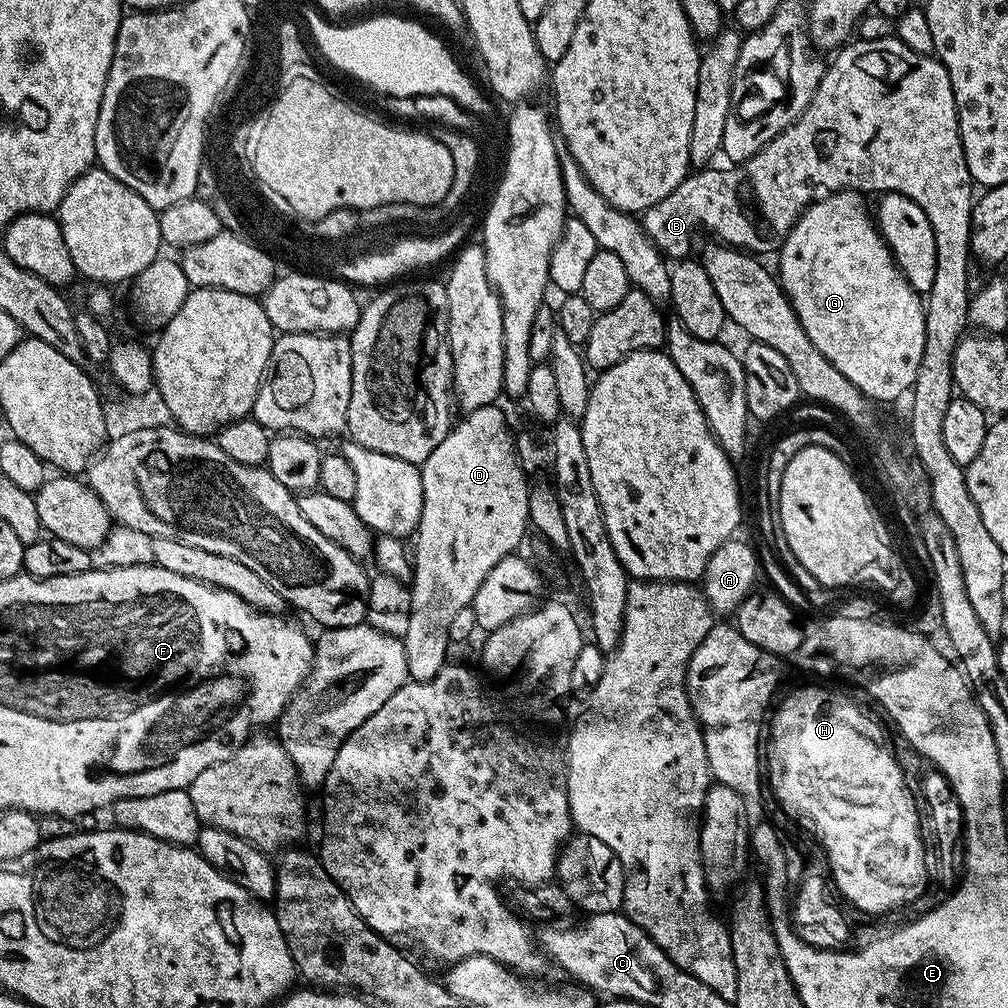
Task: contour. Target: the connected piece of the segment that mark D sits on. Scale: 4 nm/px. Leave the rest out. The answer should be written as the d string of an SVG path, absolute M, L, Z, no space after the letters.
M493 404L490 407L482 407L475 411L471 417L466 418L464 422L453 425L443 439L440 440L437 449L430 454L424 464L420 466L423 474L423 506L422 519L419 526L419 532L414 541L414 549L412 552L412 576L409 583L408 595L408 618L406 626L406 634L402 642L406 652L407 670L409 679L418 684L429 684L440 675L447 665L446 648L449 644L447 637L447 626L451 624L451 620L455 615L465 611L471 599L471 595L475 592L475 588L481 579L485 577L487 571L493 566L497 560L509 555L513 555L522 544L522 527L520 523L525 523L526 509L524 507L524 465L522 463L518 444L515 444L514 438L508 426L509 417L503 407Z

